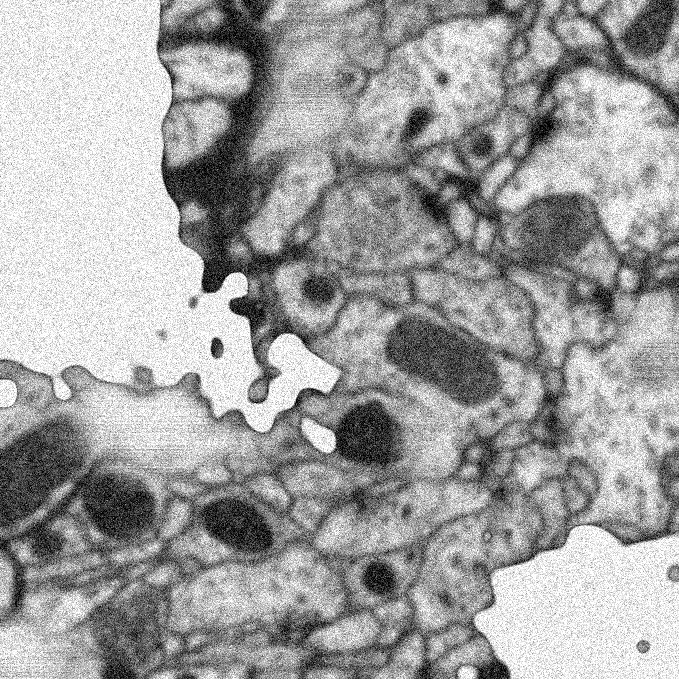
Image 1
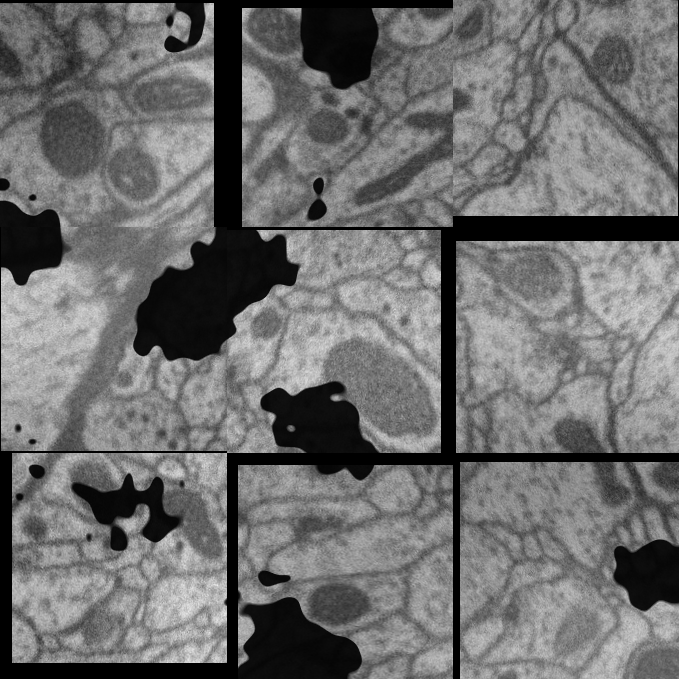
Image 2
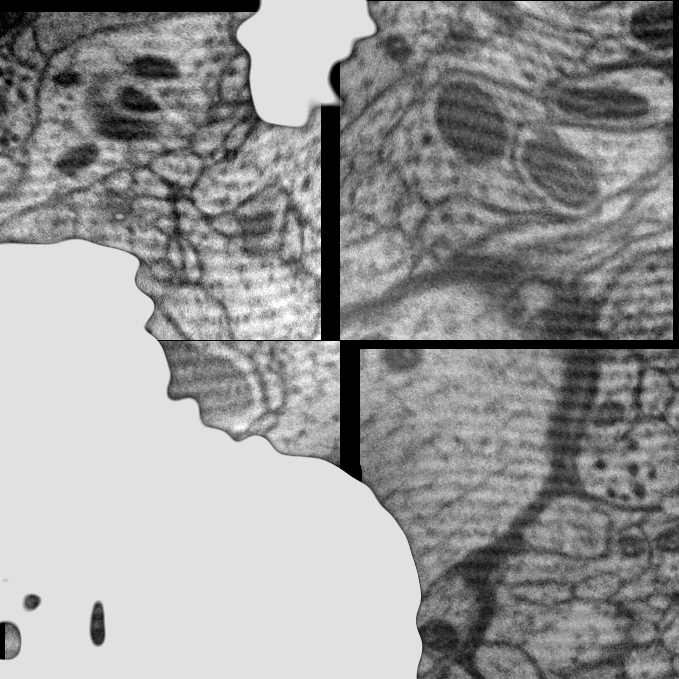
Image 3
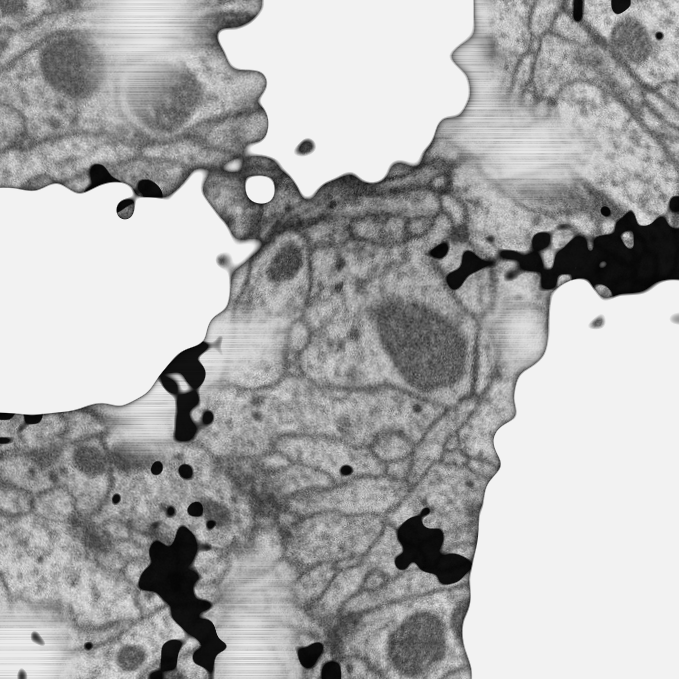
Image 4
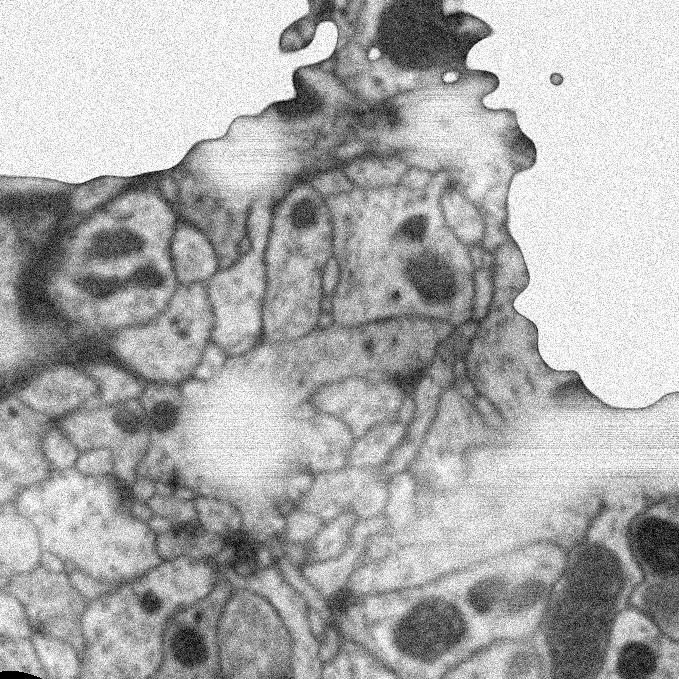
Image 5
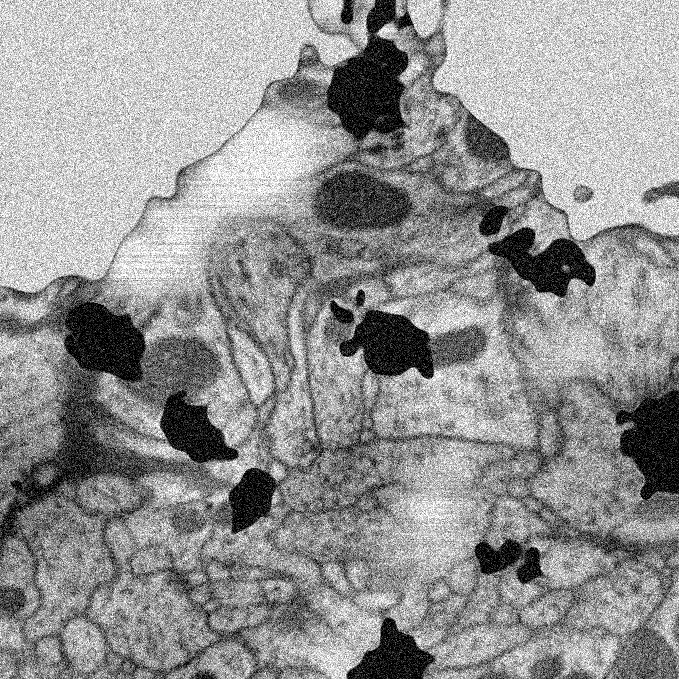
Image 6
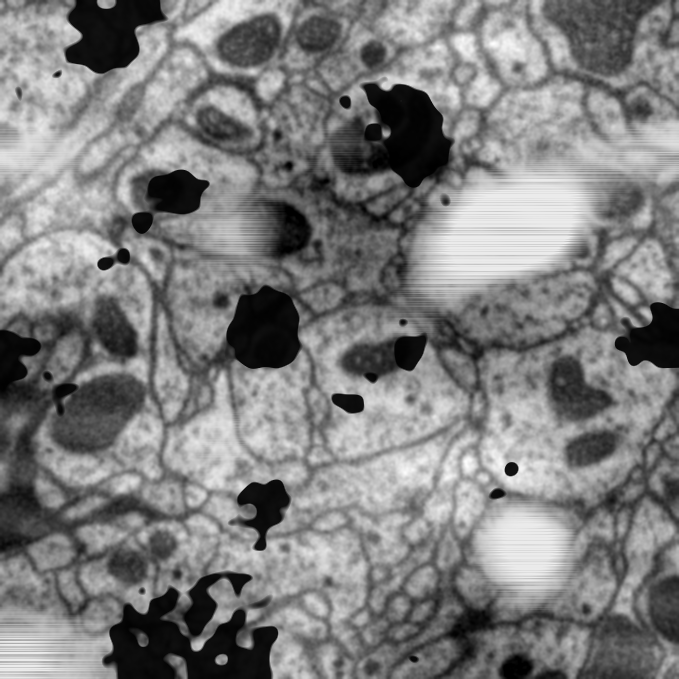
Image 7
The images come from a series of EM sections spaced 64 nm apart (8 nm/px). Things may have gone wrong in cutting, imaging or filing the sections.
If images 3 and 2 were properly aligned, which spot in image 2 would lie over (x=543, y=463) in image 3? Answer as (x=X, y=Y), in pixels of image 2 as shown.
(x=47, y=420)

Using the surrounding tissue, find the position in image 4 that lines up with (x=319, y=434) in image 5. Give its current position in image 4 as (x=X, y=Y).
(x=304, y=481)

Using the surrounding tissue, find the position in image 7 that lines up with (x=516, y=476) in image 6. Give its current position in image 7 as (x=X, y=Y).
(x=467, y=455)

